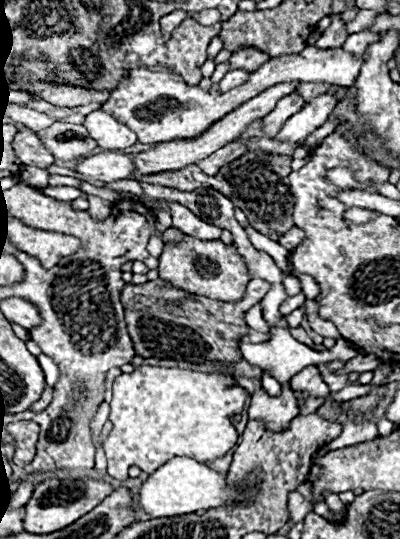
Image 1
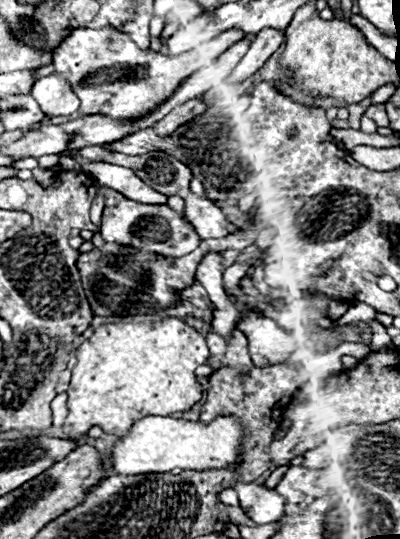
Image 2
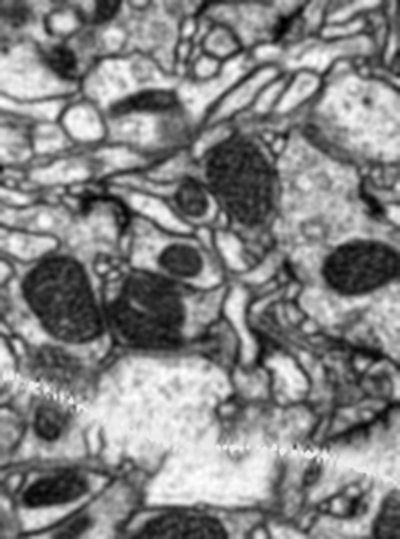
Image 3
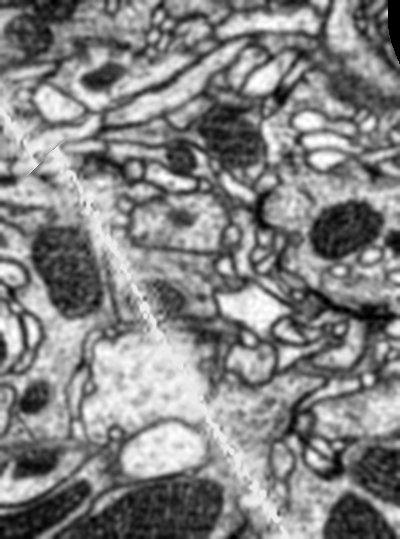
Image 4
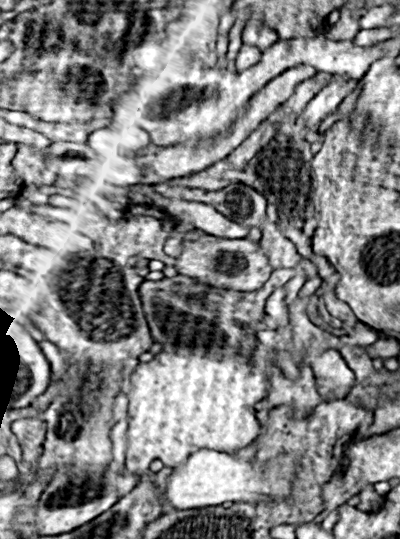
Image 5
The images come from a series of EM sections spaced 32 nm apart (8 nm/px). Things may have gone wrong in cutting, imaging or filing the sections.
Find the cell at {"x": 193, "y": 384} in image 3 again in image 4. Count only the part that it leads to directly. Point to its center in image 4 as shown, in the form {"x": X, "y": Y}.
{"x": 140, "y": 379}

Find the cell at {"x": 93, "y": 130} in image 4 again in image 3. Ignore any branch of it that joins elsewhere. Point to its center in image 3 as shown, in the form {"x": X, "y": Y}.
{"x": 68, "y": 171}

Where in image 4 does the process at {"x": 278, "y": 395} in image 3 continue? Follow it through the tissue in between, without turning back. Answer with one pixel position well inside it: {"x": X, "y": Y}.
{"x": 285, "y": 330}

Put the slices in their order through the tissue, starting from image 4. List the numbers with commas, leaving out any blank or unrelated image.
4, 1, 5, 2, 3

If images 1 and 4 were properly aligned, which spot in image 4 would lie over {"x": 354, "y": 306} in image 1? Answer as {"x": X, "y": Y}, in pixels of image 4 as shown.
{"x": 321, "y": 257}

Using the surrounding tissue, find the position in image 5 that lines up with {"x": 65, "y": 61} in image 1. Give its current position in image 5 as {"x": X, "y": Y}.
{"x": 64, "y": 80}

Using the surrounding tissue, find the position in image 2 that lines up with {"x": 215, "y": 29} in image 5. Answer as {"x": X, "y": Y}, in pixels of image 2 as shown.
{"x": 149, "y": 15}

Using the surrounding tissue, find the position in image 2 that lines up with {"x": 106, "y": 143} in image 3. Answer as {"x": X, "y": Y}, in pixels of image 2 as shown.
{"x": 78, "y": 114}

